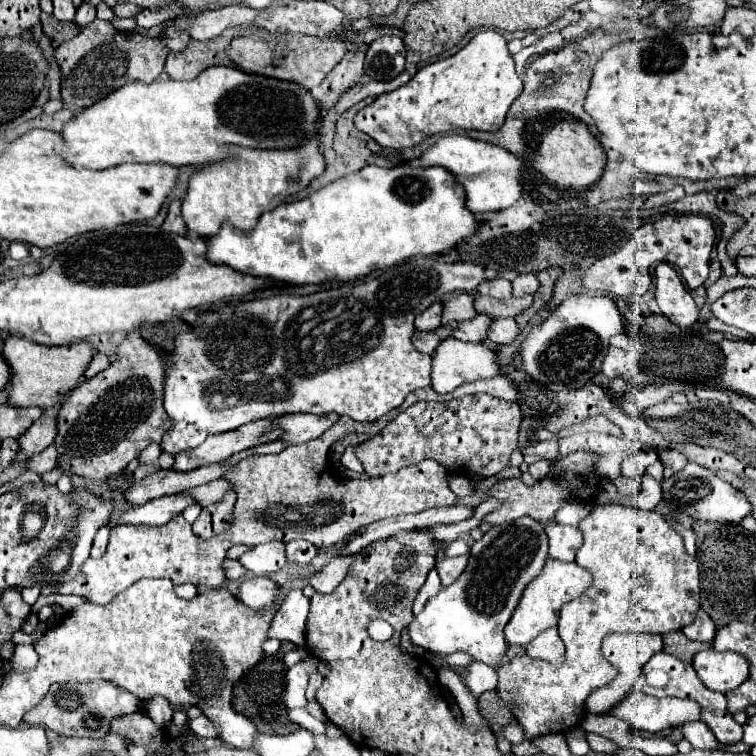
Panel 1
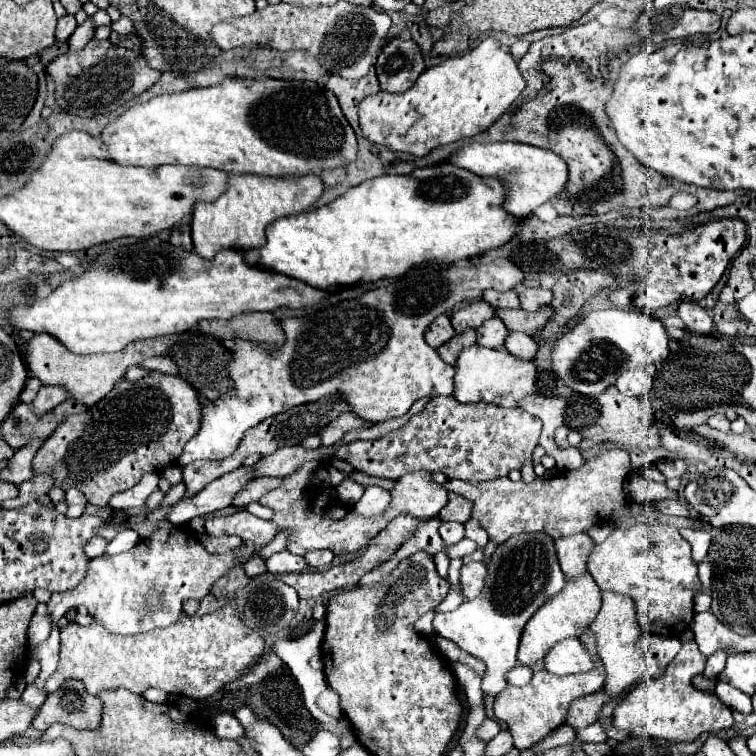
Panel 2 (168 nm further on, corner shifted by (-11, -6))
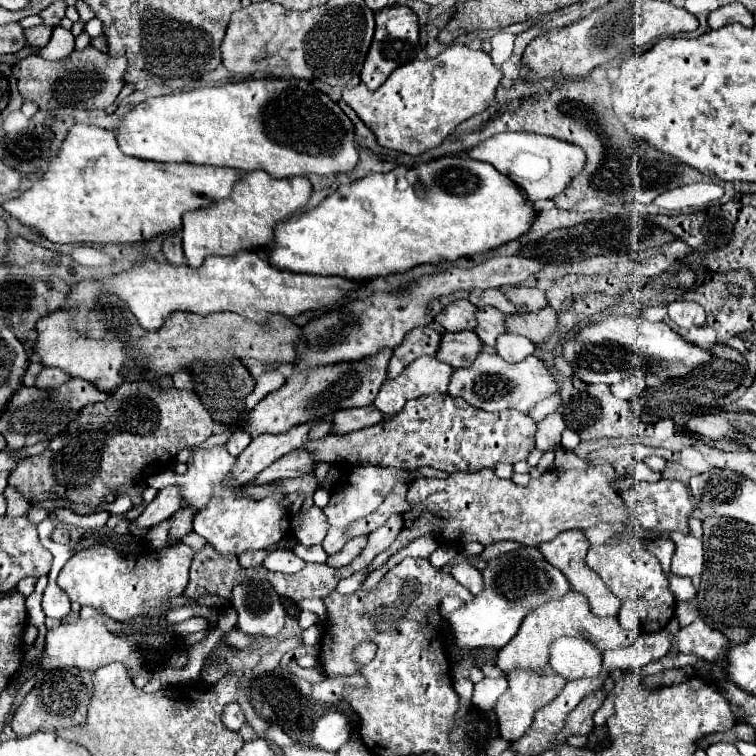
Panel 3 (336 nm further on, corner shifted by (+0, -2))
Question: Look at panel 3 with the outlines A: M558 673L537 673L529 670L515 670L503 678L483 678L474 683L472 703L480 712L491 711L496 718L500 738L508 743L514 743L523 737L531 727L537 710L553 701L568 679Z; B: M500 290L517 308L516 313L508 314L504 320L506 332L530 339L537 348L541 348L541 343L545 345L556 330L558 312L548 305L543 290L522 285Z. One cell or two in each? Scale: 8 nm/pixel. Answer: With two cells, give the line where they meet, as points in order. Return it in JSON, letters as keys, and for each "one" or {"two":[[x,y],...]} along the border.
{"A":{"two":[[505,677],[507,687],[496,699],[491,710]]},"B":{"two":[[547,305],[535,311],[517,312]]}}

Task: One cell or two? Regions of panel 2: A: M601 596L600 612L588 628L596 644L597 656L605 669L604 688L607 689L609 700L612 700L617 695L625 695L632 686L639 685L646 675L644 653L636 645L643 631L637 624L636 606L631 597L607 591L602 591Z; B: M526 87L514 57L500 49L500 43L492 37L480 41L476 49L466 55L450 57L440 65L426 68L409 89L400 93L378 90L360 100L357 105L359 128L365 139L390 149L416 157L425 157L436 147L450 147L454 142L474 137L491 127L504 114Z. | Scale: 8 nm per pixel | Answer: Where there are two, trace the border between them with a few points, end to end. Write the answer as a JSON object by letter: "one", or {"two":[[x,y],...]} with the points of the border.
{"A":"one","B":"one"}

